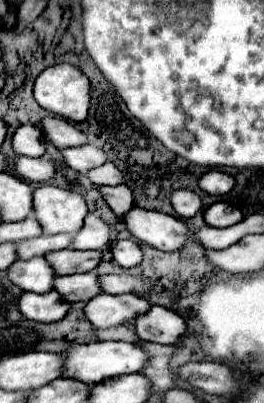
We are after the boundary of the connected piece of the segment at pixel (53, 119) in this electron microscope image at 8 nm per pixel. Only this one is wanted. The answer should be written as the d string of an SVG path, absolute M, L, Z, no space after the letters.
M46 116L42 118L42 130L46 138L56 146L56 148L72 148L72 146L82 146L88 144L88 138L84 132L74 128L68 120L60 116Z

